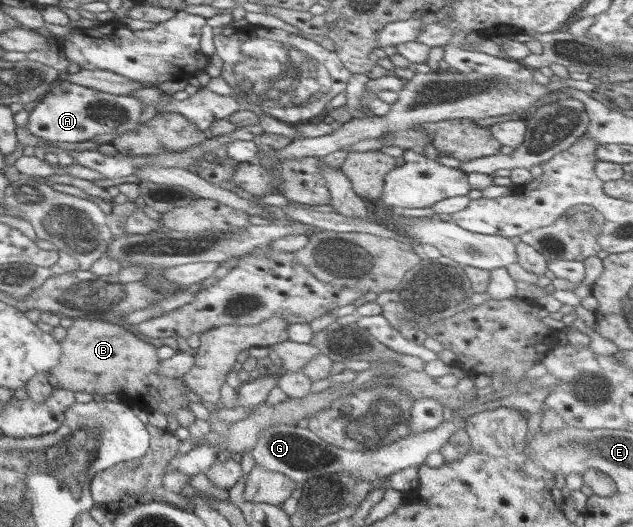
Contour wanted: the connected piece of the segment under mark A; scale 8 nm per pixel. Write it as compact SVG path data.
M63 77L60 78L60 83L51 85L50 91L29 112L25 128L31 136L48 142L78 143L104 134L113 134L116 137L139 127L139 117L143 109L143 104L129 95L101 93L68 83Z

